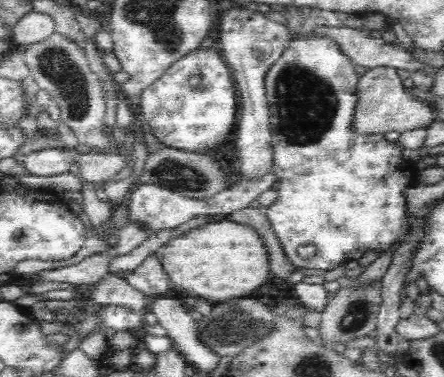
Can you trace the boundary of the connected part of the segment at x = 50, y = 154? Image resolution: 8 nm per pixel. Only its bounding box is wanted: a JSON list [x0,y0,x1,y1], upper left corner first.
[21,148,73,176]

